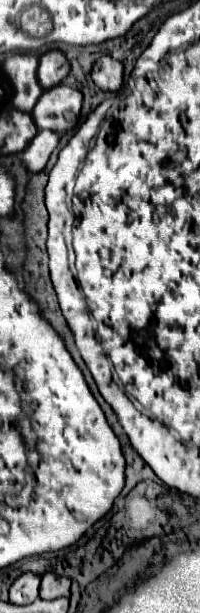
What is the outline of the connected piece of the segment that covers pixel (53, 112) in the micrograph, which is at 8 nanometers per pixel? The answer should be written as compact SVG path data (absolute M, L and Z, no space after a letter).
M57 84L45 90L31 112L37 128L59 134L71 130L79 118L81 98L81 90L67 84Z

